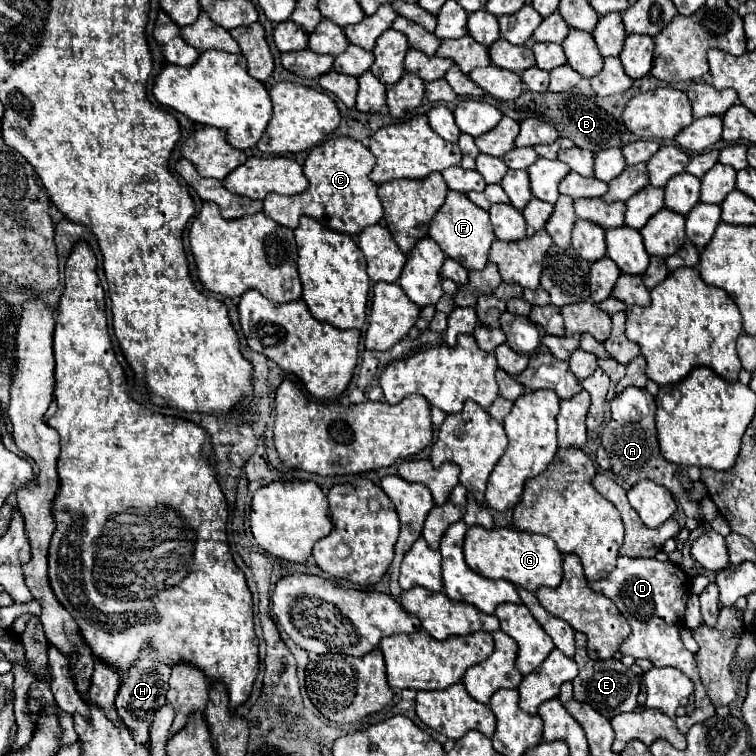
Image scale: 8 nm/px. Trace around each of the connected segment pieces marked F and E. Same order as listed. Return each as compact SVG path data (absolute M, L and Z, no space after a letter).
M450 190L442 208L436 212L434 220L430 222L430 238L442 248L448 258L458 260L466 270L482 270L488 264L488 252L494 242L494 234L490 228L488 212L478 208L474 202L468 200L466 194Z
M576 632L576 656L574 656L574 660L576 660L578 670L580 670L578 676L572 680L572 684L574 684L574 700L590 704L596 712L606 716L608 720L614 718L620 712L636 710L636 706L638 706L636 696L640 692L638 676L616 658L590 660L588 654L586 654L586 636L582 632Z

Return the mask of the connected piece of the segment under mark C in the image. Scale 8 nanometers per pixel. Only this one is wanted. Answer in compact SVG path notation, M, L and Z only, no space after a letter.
M328 138L310 150L304 162L304 176L308 178L308 188L296 196L268 194L264 198L264 214L274 222L296 228L300 216L310 216L334 232L360 234L362 228L380 222L382 202L378 198L378 186L368 178L376 164L374 154L362 146L362 142L352 138Z

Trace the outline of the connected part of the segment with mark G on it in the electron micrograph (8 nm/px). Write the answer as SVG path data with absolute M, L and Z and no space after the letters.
M470 526L464 540L464 558L476 574L486 578L502 578L530 592L536 592L542 586L556 588L562 582L562 554L554 540L530 532L510 528L486 530L480 526Z

